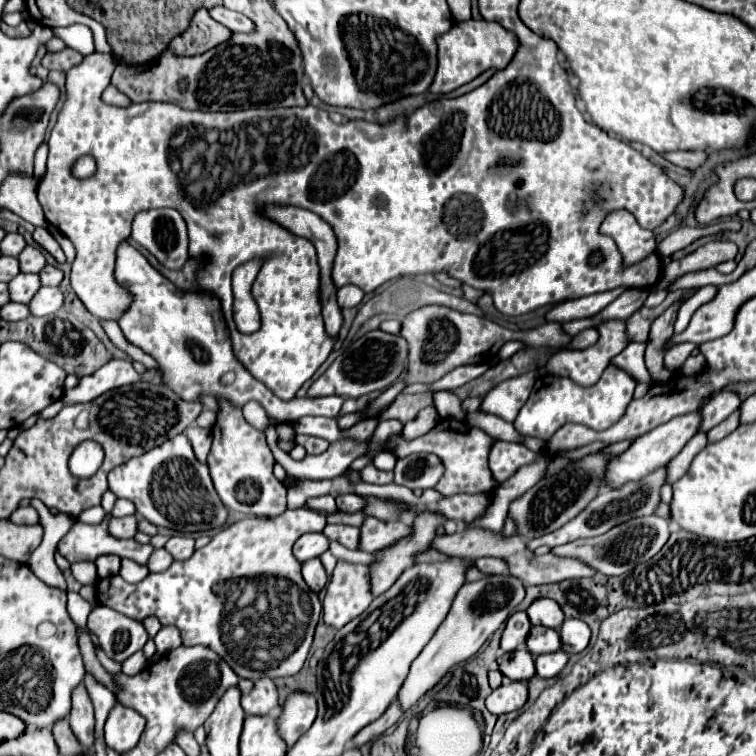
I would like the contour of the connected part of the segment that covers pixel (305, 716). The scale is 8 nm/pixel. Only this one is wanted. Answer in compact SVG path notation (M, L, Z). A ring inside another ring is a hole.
M292 691L286 697L286 701L282 705L282 713L276 719L278 733L290 747L310 729L314 719L316 719L314 695L306 693L306 691Z

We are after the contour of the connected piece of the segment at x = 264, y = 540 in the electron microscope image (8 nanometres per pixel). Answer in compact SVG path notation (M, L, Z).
M310 509L284 511L274 519L248 517L224 527L212 537L206 547L196 549L188 561L174 561L170 569L166 569L164 573L150 573L138 585L126 583L124 579L120 579L120 575L112 579L100 579L96 585L98 599L102 605L108 605L132 619L144 621L146 617L156 615L162 625L178 627L184 645L212 647L218 655L224 657L228 665L234 667L238 677L256 681L260 677L274 679L296 675L302 669L312 647L314 629L322 613L322 603L318 595L312 593L312 589L304 583L300 573L302 565L292 555L292 545L304 533L322 531L324 525L324 515Z

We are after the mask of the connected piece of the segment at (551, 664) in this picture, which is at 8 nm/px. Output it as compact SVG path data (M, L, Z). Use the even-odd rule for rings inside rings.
M562 649L556 651L556 653L540 655L540 657L534 659L534 663L536 663L536 673L538 673L540 677L556 677L556 675L564 669L566 661L568 661L568 655L566 655Z

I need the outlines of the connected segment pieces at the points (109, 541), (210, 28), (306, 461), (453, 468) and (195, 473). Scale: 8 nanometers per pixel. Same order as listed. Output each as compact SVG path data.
M110 513L98 525L86 525L76 521L72 529L60 539L58 553L70 563L96 561L100 555L118 555L128 557L136 563L146 563L152 555L152 545L140 545L136 539L116 539L108 531Z
M200 9L196 11L190 27L170 43L170 49L176 55L200 55L228 41L230 37L232 37L232 31L228 27L214 21L208 9Z
M274 425L266 431L268 445L274 453L274 459L292 475L300 479L334 479L340 477L350 463L364 455L368 449L368 443L332 443L324 453L320 455L306 455L302 461L294 461L286 451L276 447L276 429Z
M440 419L432 431L428 431L426 435L414 439L414 441L404 441L402 437L392 437L390 451L394 451L398 457L418 453L418 451L438 455L442 459L446 471L444 471L444 477L438 481L436 491L440 491L442 495L456 495L456 493L474 495L474 493L492 491L498 485L492 479L492 473L488 469L490 443L492 443L492 437L486 435L482 429L468 427L464 421L456 421L456 419Z
M184 433L140 457L132 457L124 467L120 465L112 469L108 473L108 483L116 497L130 499L136 505L136 511L158 527L170 527L176 531L208 531L226 523L228 511L212 487L208 467L194 457L192 445Z

